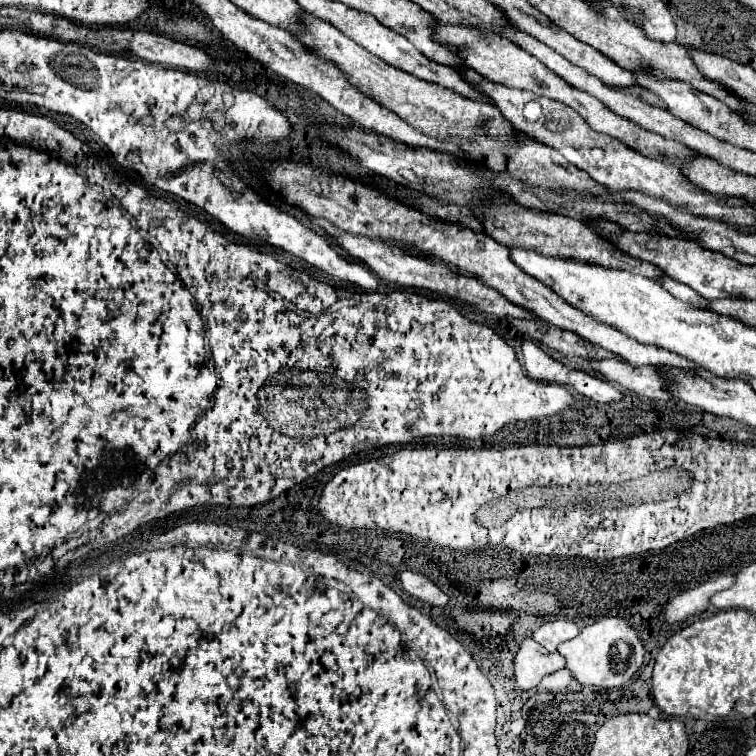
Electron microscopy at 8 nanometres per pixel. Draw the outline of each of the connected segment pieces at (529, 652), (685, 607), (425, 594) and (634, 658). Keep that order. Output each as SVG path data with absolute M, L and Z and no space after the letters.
M525 638L515 656L513 672L521 688L535 688L543 676L561 668L563 668L563 658L557 656L557 652L551 654L543 650L541 644L535 644L535 640Z
M719 576L715 580L707 580L707 582L699 584L697 588L691 588L691 590L677 594L665 606L665 624L675 624L675 622L681 622L693 614L705 612L709 598L715 592L729 588L733 582L735 582L733 576Z
M411 570L401 572L401 584L411 596L429 602L433 606L445 606L449 602L449 596L443 594L429 578L425 578L419 572L411 572Z
M603 618L591 626L585 626L577 638L561 642L557 652L565 658L565 668L571 670L573 678L583 686L615 688L623 686L643 664L645 648L639 640L635 628L631 628L623 618Z

